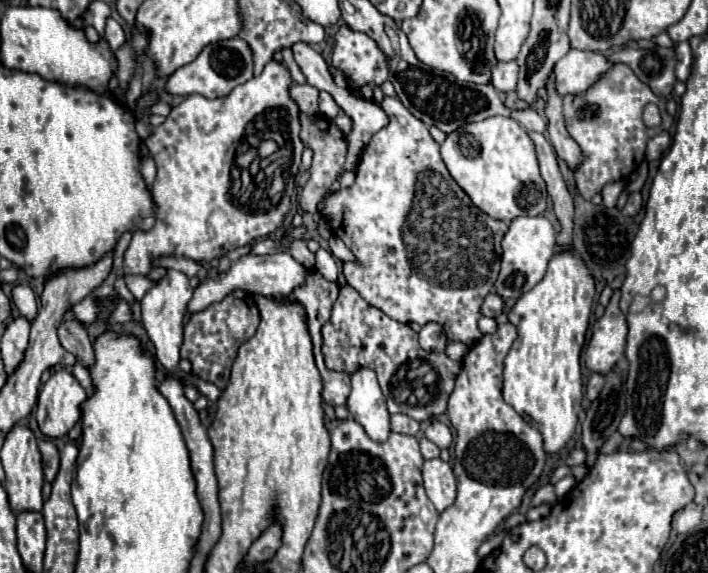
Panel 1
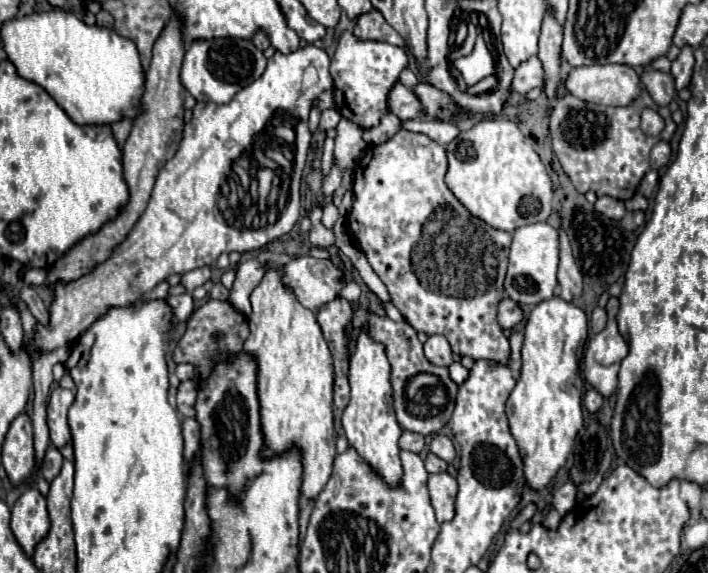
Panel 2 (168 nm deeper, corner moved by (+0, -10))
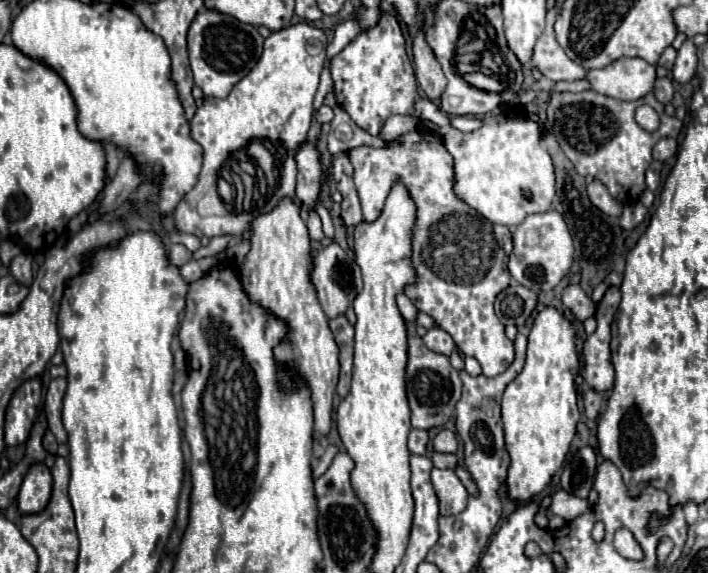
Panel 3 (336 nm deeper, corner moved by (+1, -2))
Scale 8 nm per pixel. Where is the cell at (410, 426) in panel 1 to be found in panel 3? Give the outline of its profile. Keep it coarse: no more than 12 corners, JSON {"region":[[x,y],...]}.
{"region":[[411,430],[411,454],[425,454],[427,430]]}

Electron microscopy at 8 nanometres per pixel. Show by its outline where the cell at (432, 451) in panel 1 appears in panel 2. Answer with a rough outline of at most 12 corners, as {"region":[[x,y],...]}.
{"region":[[428,454],[426,470],[444,472],[448,464],[436,454]]}

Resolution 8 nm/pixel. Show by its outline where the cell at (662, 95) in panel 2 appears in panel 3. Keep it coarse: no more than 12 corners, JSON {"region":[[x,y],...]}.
{"region":[[657,78],[655,98],[661,104],[673,100],[673,84],[669,78]]}

